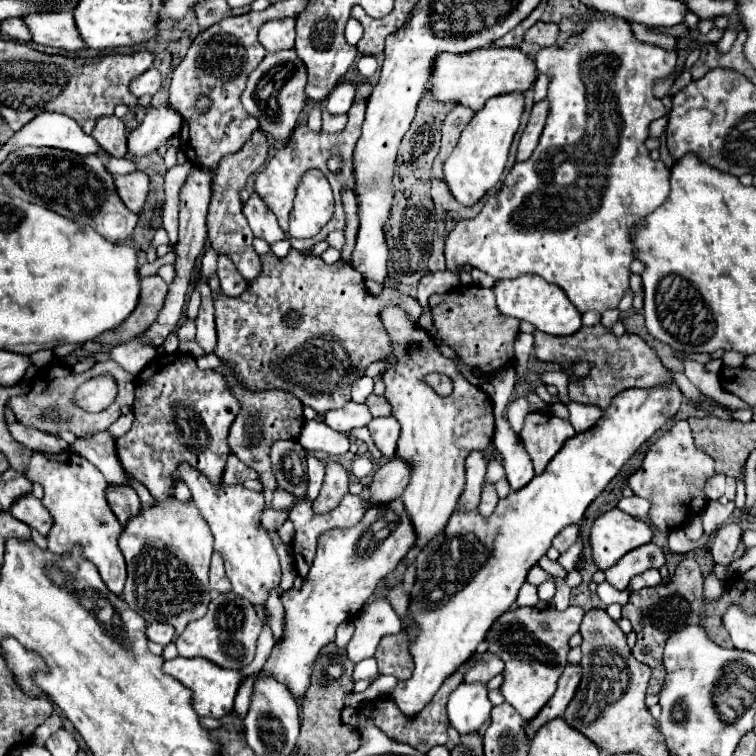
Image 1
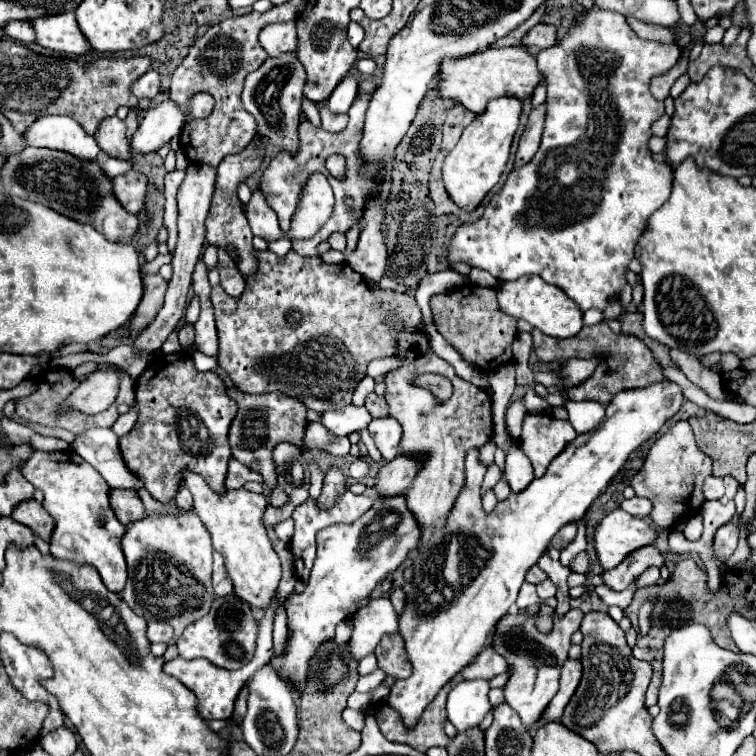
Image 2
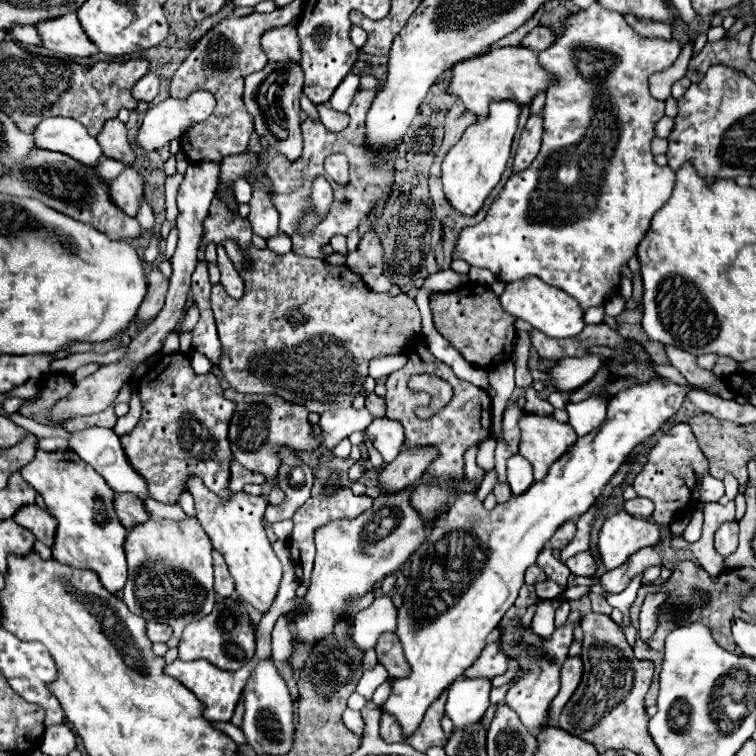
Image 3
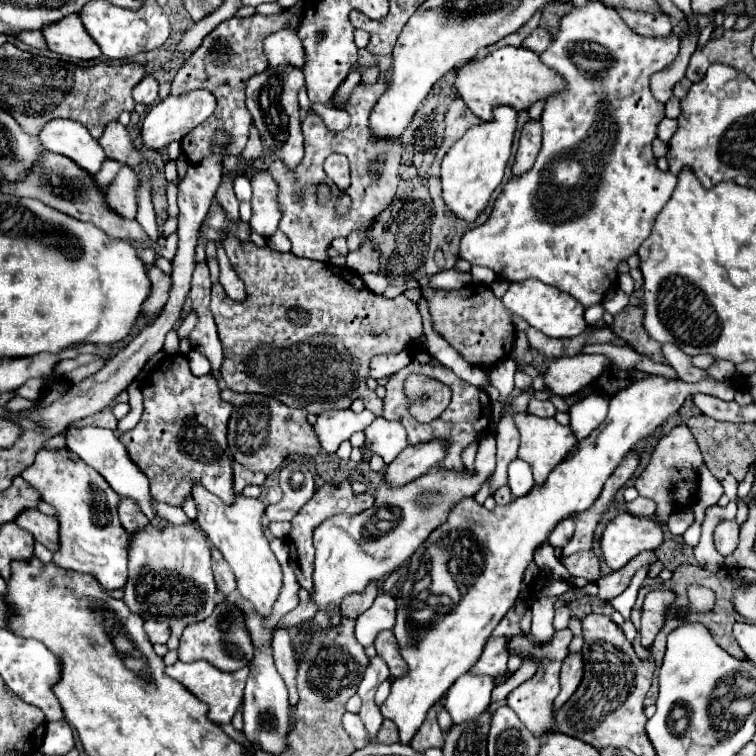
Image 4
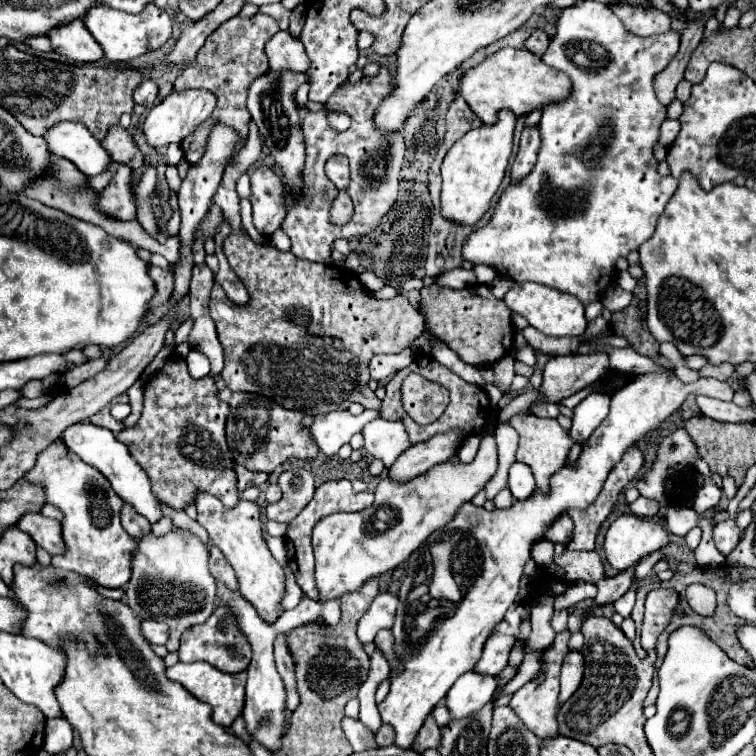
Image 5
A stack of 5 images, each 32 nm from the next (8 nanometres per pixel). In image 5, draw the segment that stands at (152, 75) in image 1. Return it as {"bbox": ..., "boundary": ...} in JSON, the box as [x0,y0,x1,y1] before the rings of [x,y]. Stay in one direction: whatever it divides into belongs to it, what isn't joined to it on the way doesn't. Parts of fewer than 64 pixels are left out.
{"bbox":[134,78,158,108],"boundary":[[[150,78],[142,80],[142,84],[138,84],[138,88],[134,90],[134,102],[144,104],[146,108],[150,108],[154,104],[156,96],[158,96],[158,86]]]}

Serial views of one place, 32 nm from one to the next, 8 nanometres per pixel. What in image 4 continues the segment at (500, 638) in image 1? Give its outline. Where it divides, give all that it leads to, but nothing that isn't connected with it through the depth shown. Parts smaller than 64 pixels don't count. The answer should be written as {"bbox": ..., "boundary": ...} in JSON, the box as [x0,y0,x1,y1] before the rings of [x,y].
{"bbox":[506,628,572,736],"boundary":[[[564,628],[564,630],[558,630],[550,642],[546,644],[538,644],[532,640],[530,634],[516,634],[516,636],[510,636],[508,640],[508,654],[518,654],[522,660],[532,660],[536,662],[538,670],[532,678],[528,678],[526,682],[522,682],[518,688],[514,688],[508,698],[506,698],[506,704],[518,714],[518,718],[524,722],[524,726],[536,734],[536,736],[542,736],[544,732],[550,732],[554,730],[554,708],[552,708],[552,702],[554,698],[558,696],[560,692],[560,666],[564,662],[564,658],[568,656],[568,644],[572,640],[572,630],[570,628]]]}

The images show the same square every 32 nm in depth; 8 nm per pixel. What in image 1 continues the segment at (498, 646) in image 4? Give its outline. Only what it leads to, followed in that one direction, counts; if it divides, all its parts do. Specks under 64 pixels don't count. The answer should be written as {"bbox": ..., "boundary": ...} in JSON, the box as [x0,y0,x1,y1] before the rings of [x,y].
{"bbox":[464,654,504,684],"boundary":[[[484,654],[476,666],[472,666],[472,670],[468,670],[468,674],[464,676],[464,682],[472,684],[472,682],[482,682],[486,684],[488,680],[492,680],[496,674],[500,674],[504,668],[504,662],[498,658],[498,656],[492,656],[492,654]]]}

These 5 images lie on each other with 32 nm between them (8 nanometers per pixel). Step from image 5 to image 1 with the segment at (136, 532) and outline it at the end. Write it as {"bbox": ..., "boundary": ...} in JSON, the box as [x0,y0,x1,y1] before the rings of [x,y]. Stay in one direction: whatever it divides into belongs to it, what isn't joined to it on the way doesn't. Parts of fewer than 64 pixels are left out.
{"bbox":[106,484,142,524],"boundary":[[[108,484],[108,488],[106,488],[106,500],[108,500],[112,512],[116,514],[116,518],[122,524],[126,524],[126,520],[136,516],[136,512],[140,512],[140,508],[142,508],[134,488],[130,488],[130,486]]]}

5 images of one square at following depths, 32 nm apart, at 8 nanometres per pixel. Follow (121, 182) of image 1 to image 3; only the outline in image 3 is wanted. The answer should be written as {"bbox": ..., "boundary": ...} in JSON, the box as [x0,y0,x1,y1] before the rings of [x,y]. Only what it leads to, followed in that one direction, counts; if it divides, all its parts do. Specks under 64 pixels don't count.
{"bbox":[110,166,144,216],"boundary":[[[130,166],[110,184],[110,188],[114,204],[118,204],[118,208],[122,208],[128,216],[136,216],[144,196],[144,176]]]}

